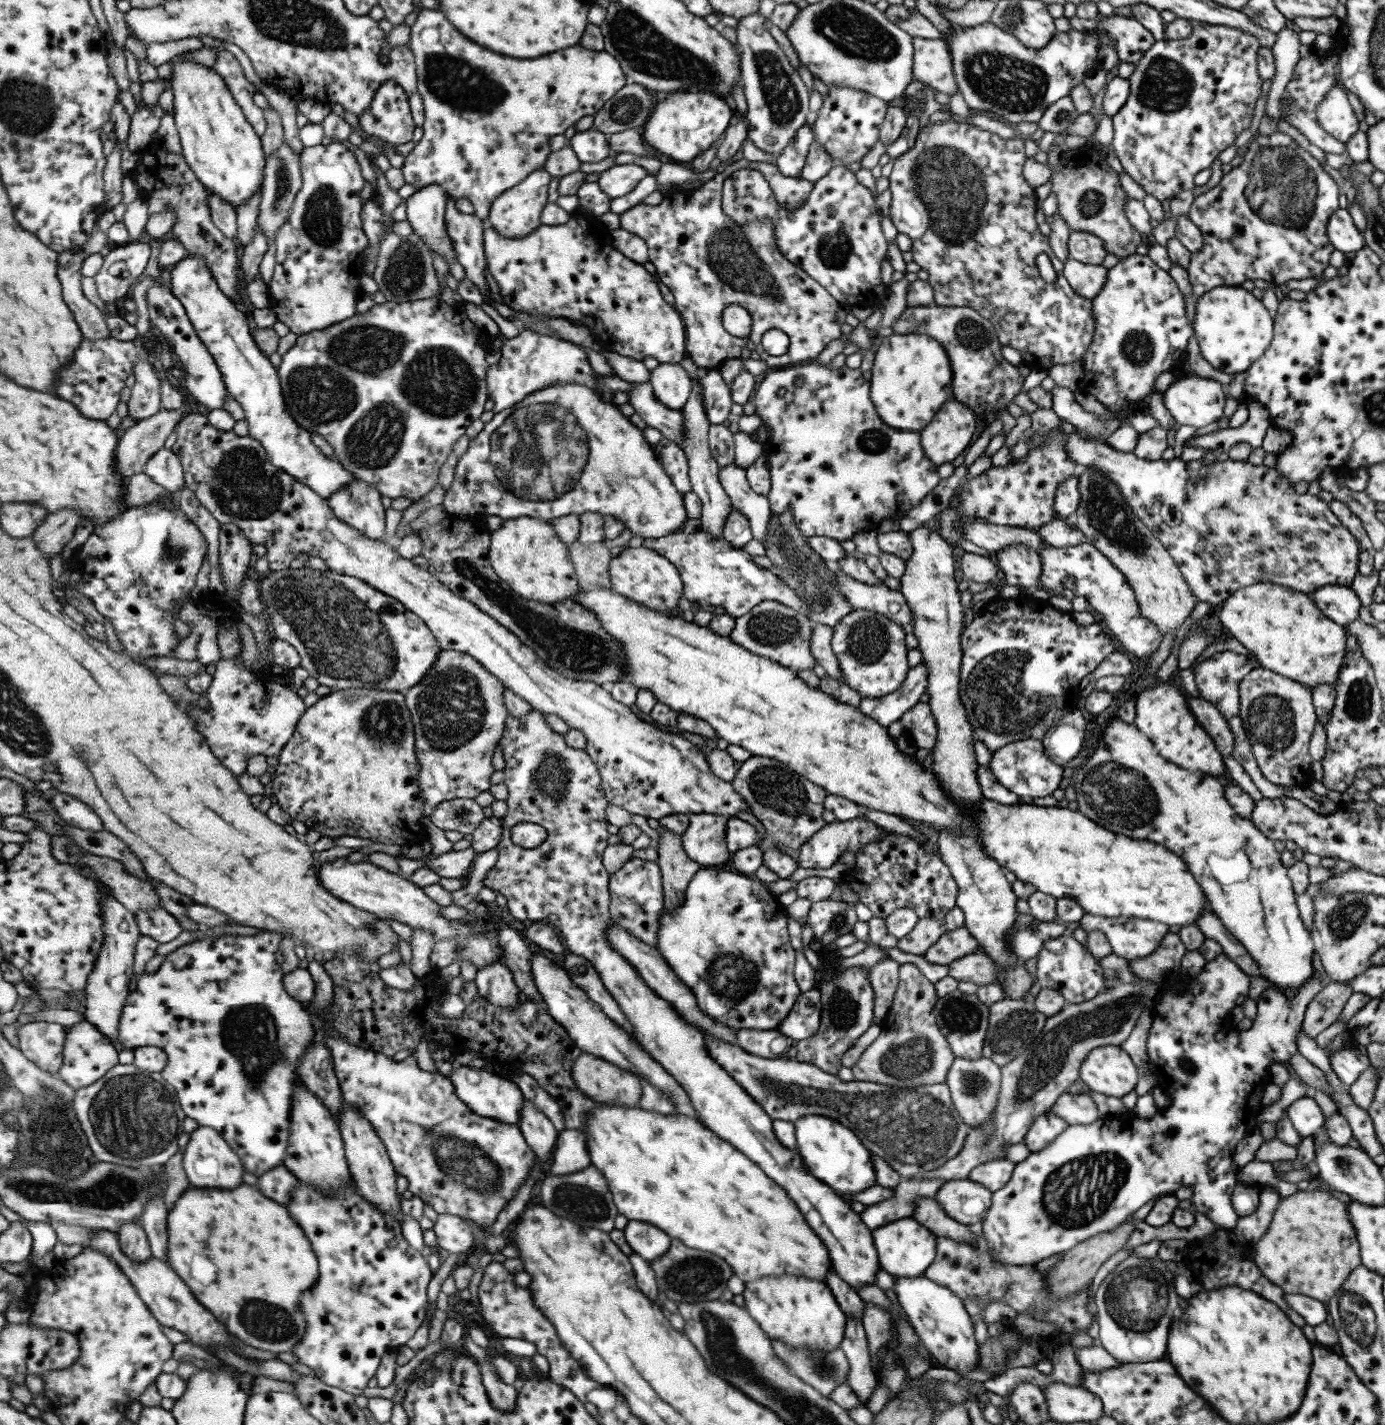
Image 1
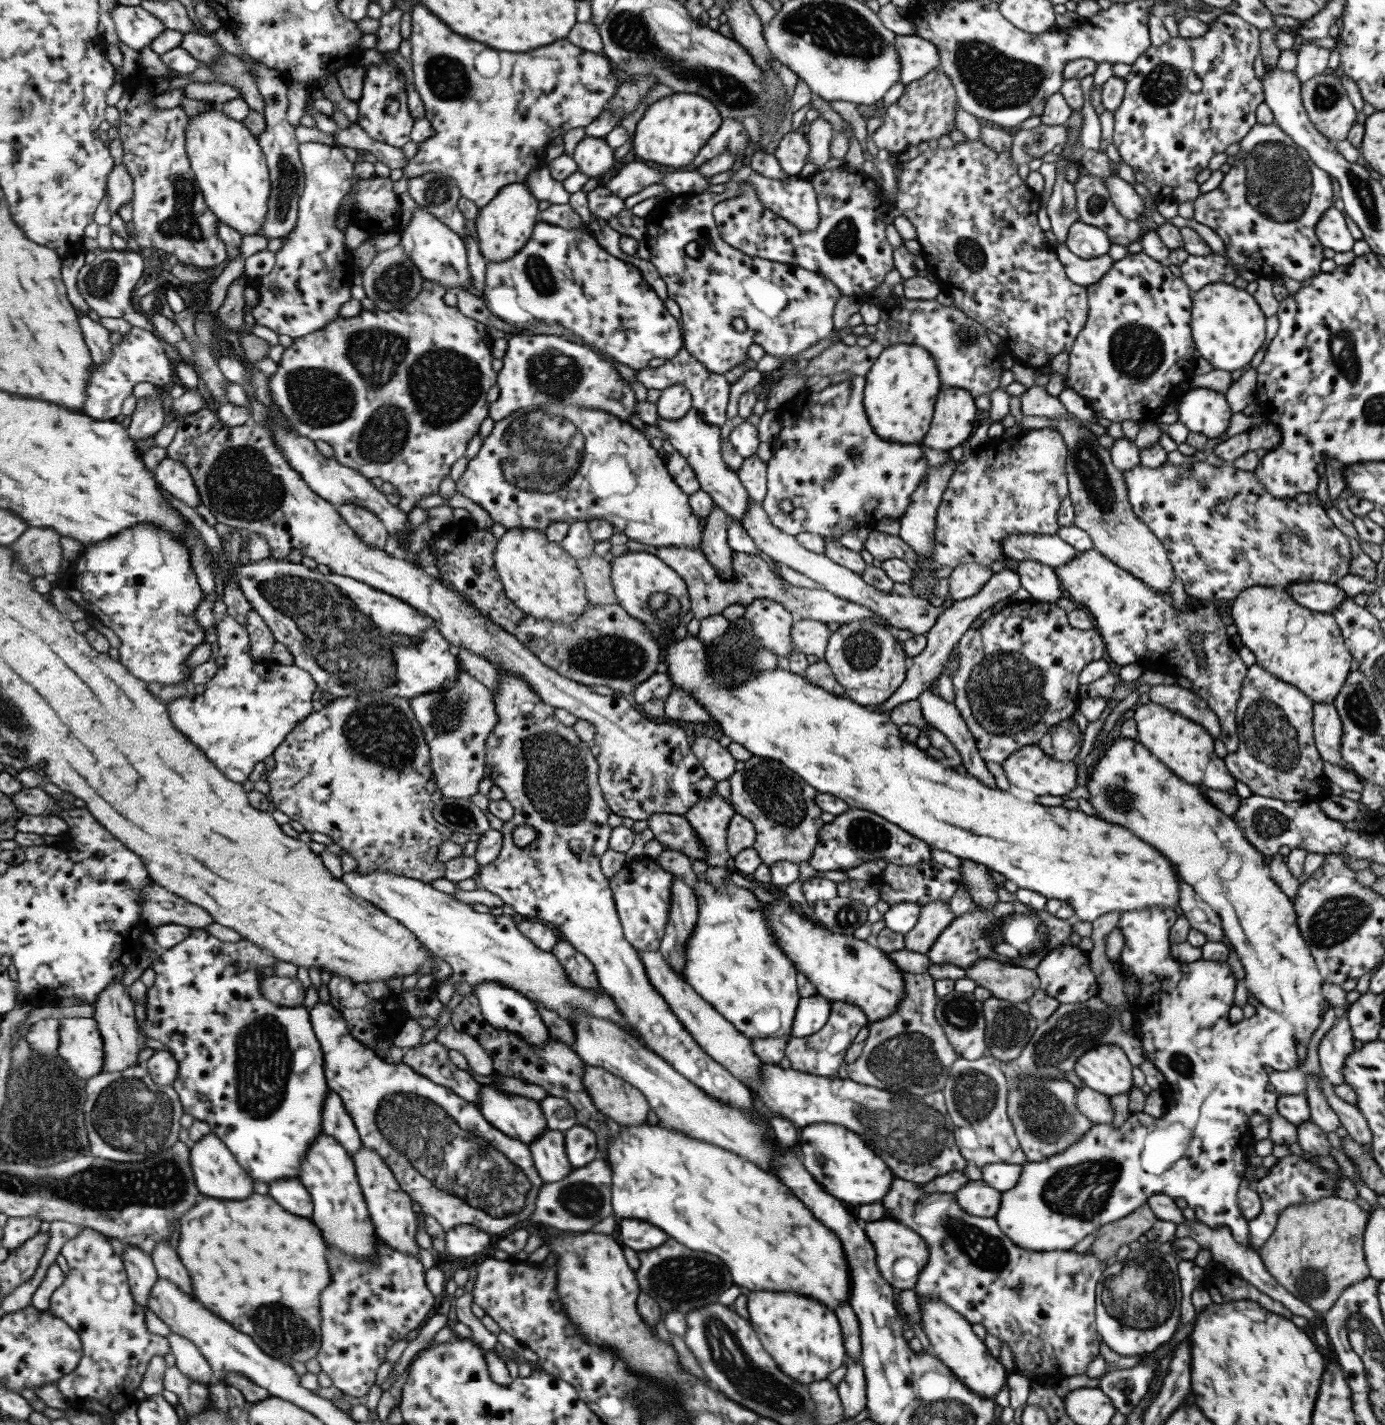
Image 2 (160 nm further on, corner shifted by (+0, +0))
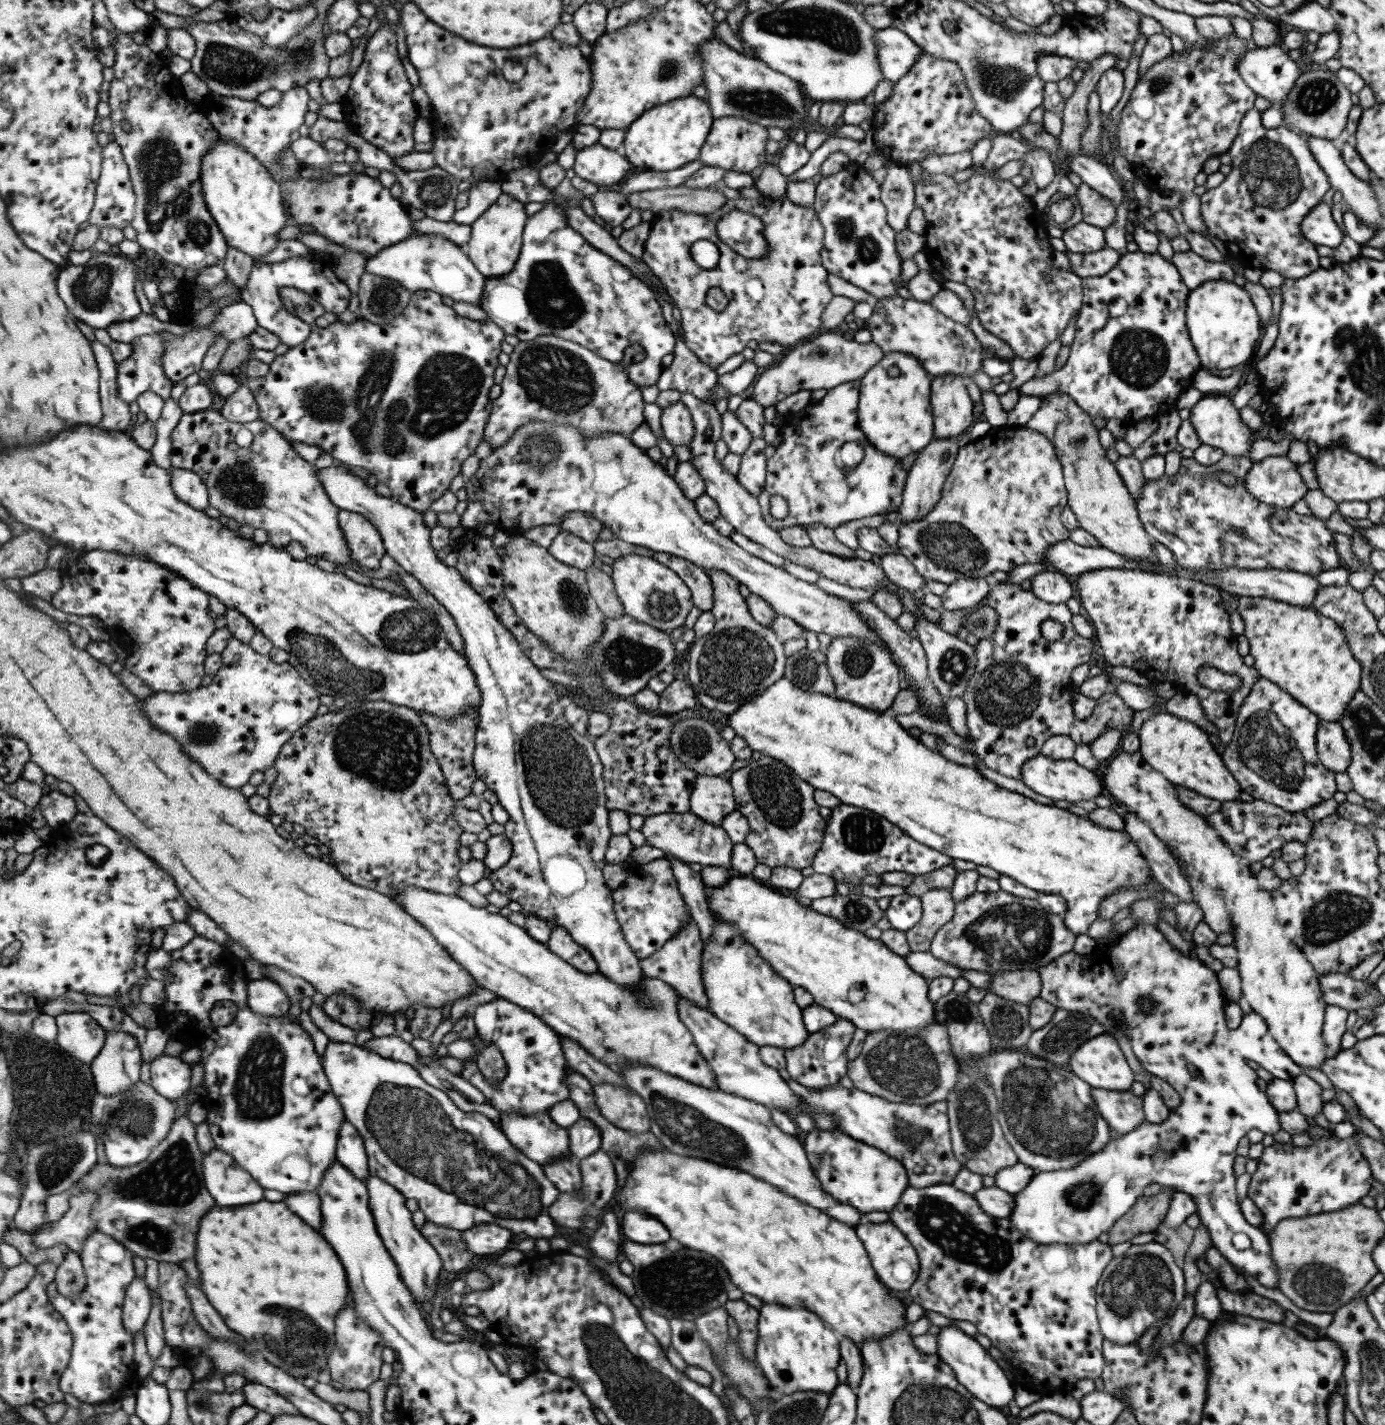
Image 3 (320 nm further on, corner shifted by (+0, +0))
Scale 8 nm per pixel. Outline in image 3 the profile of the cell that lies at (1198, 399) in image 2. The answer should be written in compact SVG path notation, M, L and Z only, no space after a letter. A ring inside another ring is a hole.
M1203 394L1189 410L1189 422L1197 433L1201 445L1206 445L1223 452L1229 457L1248 457L1251 440L1251 430L1241 421L1239 412L1232 405L1228 395Z

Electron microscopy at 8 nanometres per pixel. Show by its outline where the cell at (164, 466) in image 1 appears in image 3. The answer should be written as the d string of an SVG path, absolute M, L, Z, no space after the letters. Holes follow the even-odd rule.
M172 468L169 474L171 474L173 490L183 502L202 511L210 506L209 488L199 474L183 468Z

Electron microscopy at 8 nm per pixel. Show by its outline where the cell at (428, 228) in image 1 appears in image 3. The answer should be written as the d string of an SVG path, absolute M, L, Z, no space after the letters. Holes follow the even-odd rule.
M414 234L411 238L384 248L369 260L366 272L400 282L411 292L432 290L448 296L453 301L482 306L486 282L489 280L477 267L465 249L439 234Z

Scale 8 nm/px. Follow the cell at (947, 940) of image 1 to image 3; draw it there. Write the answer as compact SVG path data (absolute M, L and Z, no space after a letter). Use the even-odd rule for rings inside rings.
M1003 890L973 892L954 905L953 917L935 932L928 952L957 969L991 975L999 971L1038 970L1072 951L1075 938L1063 927L1062 916L1047 912L1037 900L1019 898Z

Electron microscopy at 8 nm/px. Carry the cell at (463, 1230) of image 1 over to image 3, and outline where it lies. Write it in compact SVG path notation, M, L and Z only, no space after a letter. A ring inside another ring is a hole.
M495 1223L477 1225L465 1230L464 1239L468 1247L479 1255L507 1251L516 1242L515 1232Z

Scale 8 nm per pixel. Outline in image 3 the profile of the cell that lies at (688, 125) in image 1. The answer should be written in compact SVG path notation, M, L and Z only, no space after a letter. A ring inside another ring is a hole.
M692 94L676 98L653 106L640 114L624 130L620 151L628 162L643 171L675 170L698 158L701 145L704 143L713 120L706 99L694 97Z

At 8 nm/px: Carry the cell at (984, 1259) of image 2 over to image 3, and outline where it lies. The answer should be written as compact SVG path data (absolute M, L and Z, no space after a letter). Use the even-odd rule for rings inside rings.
M933 1185L916 1189L911 1186L905 1187L905 1192L899 1197L899 1202L888 1212L889 1220L905 1235L909 1244L916 1250L918 1260L918 1271L915 1280L907 1289L912 1302L915 1302L923 1310L939 1312L943 1316L953 1320L965 1320L975 1325L976 1332L987 1336L990 1346L997 1348L1011 1366L1015 1366L1024 1375L1024 1382L1041 1391L1058 1391L1067 1386L1073 1386L1081 1379L1091 1379L1101 1375L1104 1360L1101 1354L1102 1341L1104 1336L1099 1332L1096 1319L1096 1290L1097 1281L1102 1270L1107 1266L1112 1255L1110 1245L1100 1241L1091 1241L1087 1244L1039 1244L1025 1238L1020 1230L1009 1218L995 1218L985 1214L977 1204L977 1201L966 1192L957 1190L953 1185Z

